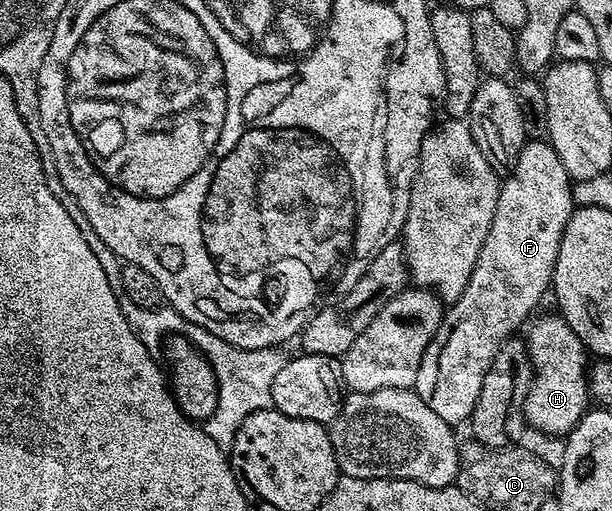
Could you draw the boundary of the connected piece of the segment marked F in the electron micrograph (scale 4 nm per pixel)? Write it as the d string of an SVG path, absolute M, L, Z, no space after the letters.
M530 139L523 146L515 166L501 180L495 218L491 218L491 230L487 230L475 270L471 270L471 282L467 282L460 298L444 309L441 324L435 330L419 366L415 385L417 396L423 398L423 402L427 402L427 406L431 406L431 410L435 410L435 414L439 414L439 418L451 426L464 425L472 416L483 378L489 365L502 351L501 343L517 327L520 329L526 323L534 313L533 307L544 298L545 292L547 296L550 291L553 267L559 258L559 242L563 238L563 230L569 227L574 211L573 184L563 162L559 162L559 154L555 154L555 150L544 139Z

